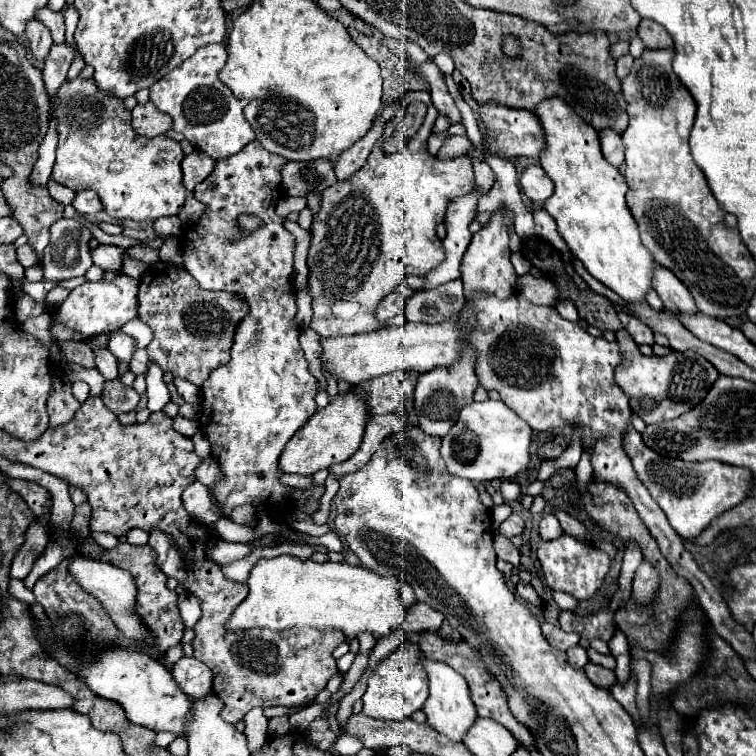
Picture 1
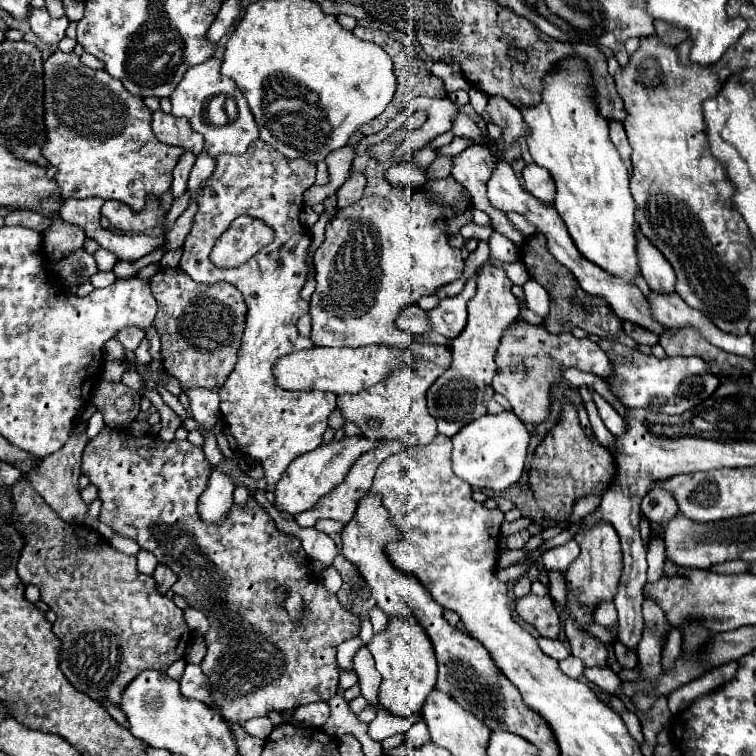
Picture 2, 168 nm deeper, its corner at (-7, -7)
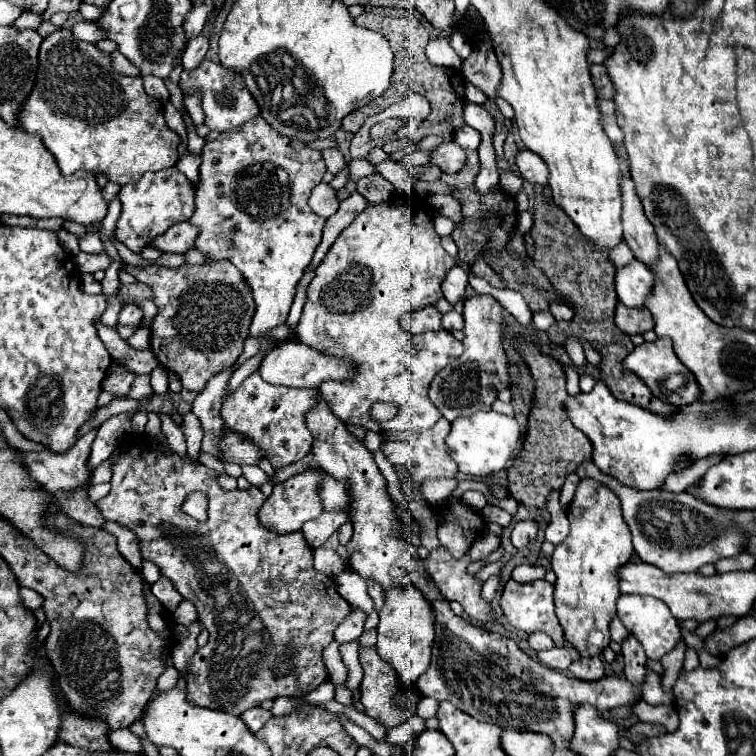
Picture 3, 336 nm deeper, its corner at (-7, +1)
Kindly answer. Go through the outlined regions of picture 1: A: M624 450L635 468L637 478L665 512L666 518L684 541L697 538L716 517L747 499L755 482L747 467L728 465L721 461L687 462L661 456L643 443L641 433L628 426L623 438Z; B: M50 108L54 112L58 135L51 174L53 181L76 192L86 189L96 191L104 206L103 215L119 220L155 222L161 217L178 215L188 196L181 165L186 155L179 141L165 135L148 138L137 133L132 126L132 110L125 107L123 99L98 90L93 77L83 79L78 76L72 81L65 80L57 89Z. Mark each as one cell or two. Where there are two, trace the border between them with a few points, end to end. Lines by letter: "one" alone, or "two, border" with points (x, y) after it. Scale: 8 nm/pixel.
A: one
B: one

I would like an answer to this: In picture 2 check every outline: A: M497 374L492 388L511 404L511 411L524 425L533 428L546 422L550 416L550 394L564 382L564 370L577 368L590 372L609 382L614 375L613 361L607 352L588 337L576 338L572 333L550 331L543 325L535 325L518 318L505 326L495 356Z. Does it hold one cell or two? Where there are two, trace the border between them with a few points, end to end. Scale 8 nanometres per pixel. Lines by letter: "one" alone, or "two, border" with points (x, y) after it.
A: one

